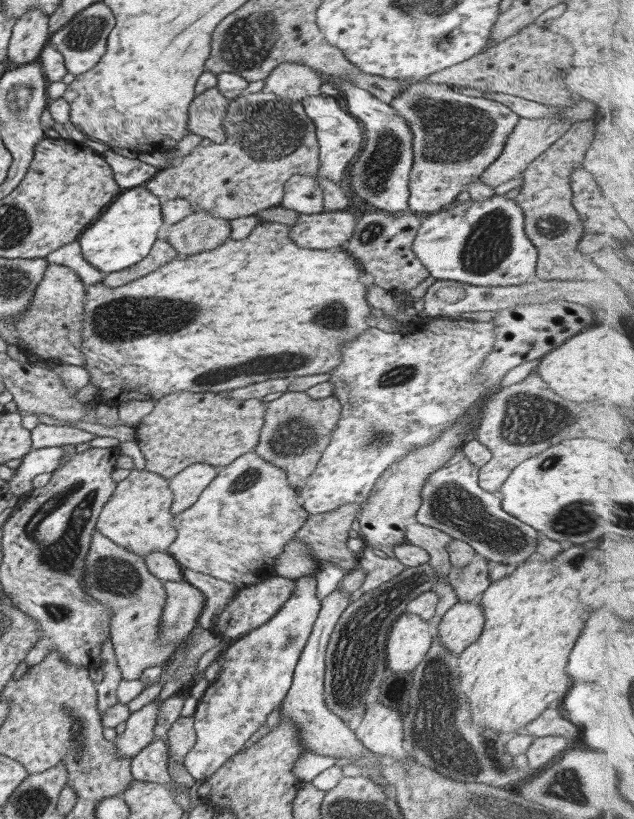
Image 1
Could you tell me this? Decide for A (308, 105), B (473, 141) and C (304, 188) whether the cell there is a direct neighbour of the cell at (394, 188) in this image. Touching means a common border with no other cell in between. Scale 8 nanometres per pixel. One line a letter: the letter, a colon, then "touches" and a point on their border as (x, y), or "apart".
A: touches (353, 116)
B: touches (411, 151)
C: apart

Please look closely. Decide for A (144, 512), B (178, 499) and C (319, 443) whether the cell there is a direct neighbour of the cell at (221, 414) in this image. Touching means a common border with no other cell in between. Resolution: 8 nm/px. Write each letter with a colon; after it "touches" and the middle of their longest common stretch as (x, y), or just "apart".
A: touches (155, 473)
B: touches (194, 463)
C: touches (260, 427)

